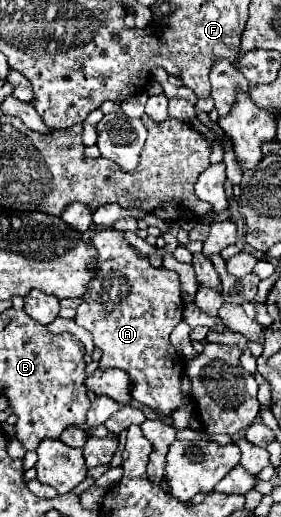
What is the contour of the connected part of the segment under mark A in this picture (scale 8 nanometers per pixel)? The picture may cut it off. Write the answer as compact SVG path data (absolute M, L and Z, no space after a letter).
M101 228L93 234L91 244L99 252L95 280L77 306L75 322L93 334L95 348L101 350L99 368L121 368L131 376L131 396L135 400L171 416L183 402L183 362L169 342L169 334L183 318L179 274L165 266L155 268L139 256L121 230Z

